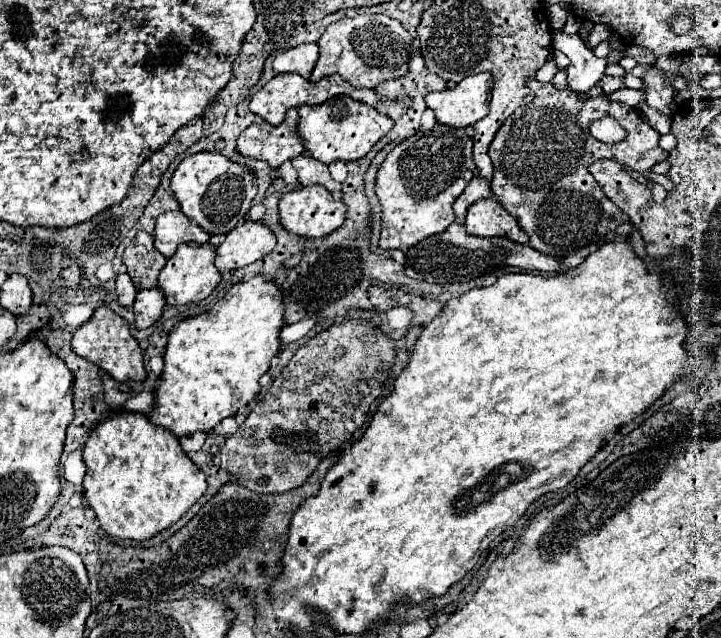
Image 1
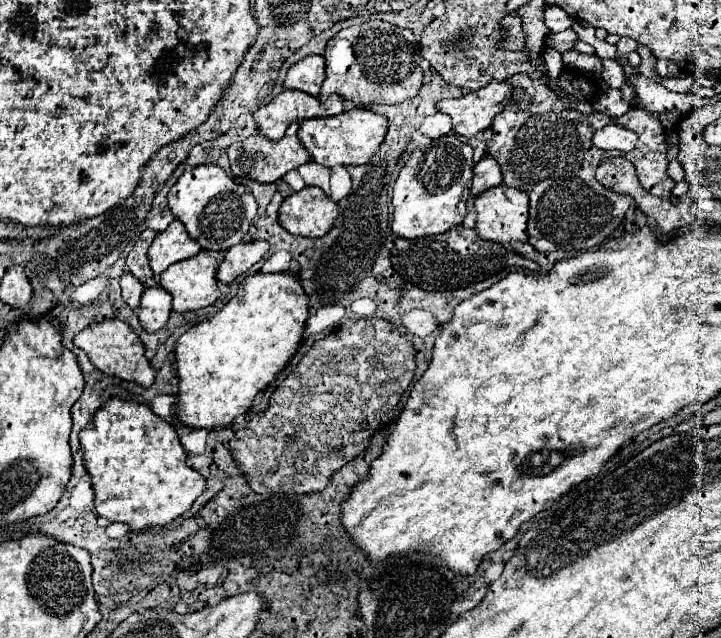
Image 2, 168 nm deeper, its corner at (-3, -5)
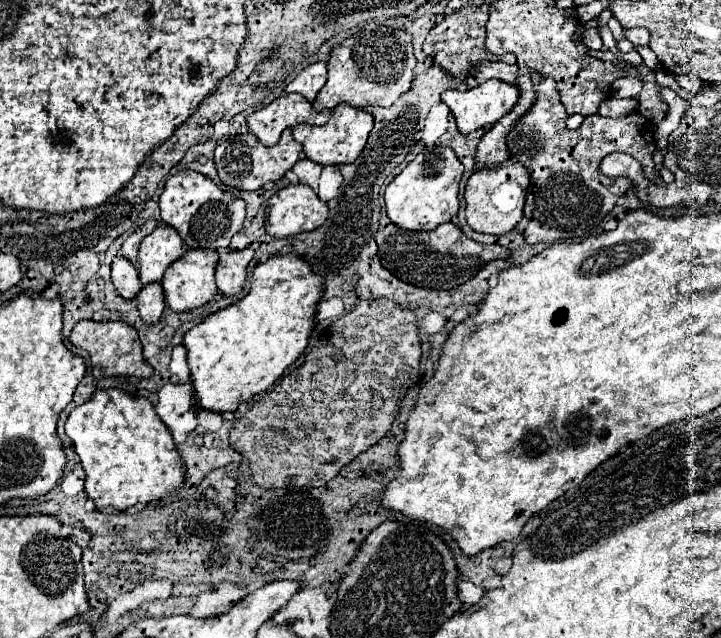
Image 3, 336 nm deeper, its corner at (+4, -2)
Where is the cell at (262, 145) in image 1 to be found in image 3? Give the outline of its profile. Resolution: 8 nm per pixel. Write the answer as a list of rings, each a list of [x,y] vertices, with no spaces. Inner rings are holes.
[[[285,128],[281,140],[275,146],[263,146],[257,136],[241,134],[227,138],[215,148],[215,168],[223,184],[239,188],[239,190],[259,190],[265,182],[277,182],[301,156],[301,144],[297,144],[291,136],[291,128]]]

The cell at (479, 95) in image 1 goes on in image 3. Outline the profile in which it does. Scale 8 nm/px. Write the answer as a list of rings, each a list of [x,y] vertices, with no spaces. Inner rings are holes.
[[[487,80],[487,82],[483,82],[483,84],[475,86],[475,88],[465,90],[465,92],[447,90],[447,92],[443,92],[441,100],[449,106],[451,114],[455,116],[459,132],[461,134],[469,134],[469,132],[475,132],[479,128],[493,126],[503,114],[507,114],[517,104],[519,90],[517,90],[517,86],[501,82],[501,80]]]

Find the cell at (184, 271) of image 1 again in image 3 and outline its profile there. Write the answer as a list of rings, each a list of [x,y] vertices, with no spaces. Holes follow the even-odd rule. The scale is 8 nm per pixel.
[[[209,248],[187,250],[179,260],[175,260],[165,270],[163,280],[161,280],[167,306],[175,312],[185,312],[185,310],[193,310],[193,308],[207,304],[217,294],[217,286],[215,286],[215,280],[213,280],[217,260],[219,260],[219,254],[215,250],[209,250]]]

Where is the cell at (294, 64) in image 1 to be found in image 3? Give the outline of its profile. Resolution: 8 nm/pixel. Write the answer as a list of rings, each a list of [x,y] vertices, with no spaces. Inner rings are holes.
[[[315,62],[315,64],[309,64],[307,68],[303,68],[303,70],[295,76],[295,80],[285,86],[285,92],[303,94],[309,102],[313,102],[315,96],[317,96],[317,92],[323,88],[325,80],[327,80],[325,62]]]

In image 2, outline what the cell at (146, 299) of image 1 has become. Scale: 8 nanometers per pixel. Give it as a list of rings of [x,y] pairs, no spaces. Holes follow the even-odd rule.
[[[154,285],[144,291],[136,315],[142,327],[148,333],[154,333],[166,325],[170,311],[172,311],[172,297],[168,295],[168,291],[164,291],[164,287]]]

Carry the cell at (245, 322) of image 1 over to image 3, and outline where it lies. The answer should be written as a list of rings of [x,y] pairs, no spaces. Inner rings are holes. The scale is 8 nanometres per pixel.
[[[281,254],[271,256],[263,264],[257,264],[253,268],[249,292],[235,304],[229,304],[227,308],[221,308],[207,316],[201,324],[193,326],[183,338],[197,404],[215,414],[235,412],[241,400],[247,402],[253,394],[265,392],[305,350],[309,334],[315,326],[315,306],[319,298],[321,278],[311,272],[309,264],[305,264],[301,256]]]

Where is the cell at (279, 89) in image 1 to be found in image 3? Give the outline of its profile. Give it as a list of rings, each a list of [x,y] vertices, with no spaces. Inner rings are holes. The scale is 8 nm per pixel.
[[[287,94],[247,116],[247,124],[265,146],[273,146],[285,128],[293,128],[301,122],[321,126],[329,120],[329,116],[329,110],[315,110],[301,94]]]

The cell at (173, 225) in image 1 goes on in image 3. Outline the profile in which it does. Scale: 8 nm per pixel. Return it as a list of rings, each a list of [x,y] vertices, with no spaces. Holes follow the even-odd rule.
[[[167,224],[157,226],[139,246],[139,278],[143,284],[159,282],[165,268],[187,252],[187,244]]]

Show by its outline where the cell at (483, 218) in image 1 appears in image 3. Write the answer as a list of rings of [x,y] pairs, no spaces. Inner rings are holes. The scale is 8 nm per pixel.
[[[507,160],[497,168],[481,168],[471,174],[465,186],[465,216],[475,232],[483,234],[507,234],[523,218],[525,192],[529,186],[529,174],[525,166],[515,160]]]

